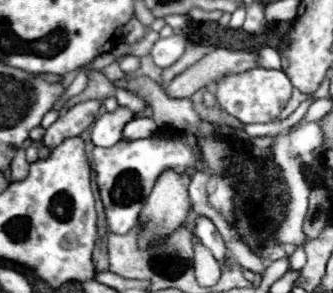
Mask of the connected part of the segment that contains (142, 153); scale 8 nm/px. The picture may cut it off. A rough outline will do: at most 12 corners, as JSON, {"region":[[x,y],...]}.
{"region":[[168,136],[94,148],[108,228],[136,228],[160,172],[194,174]]}

